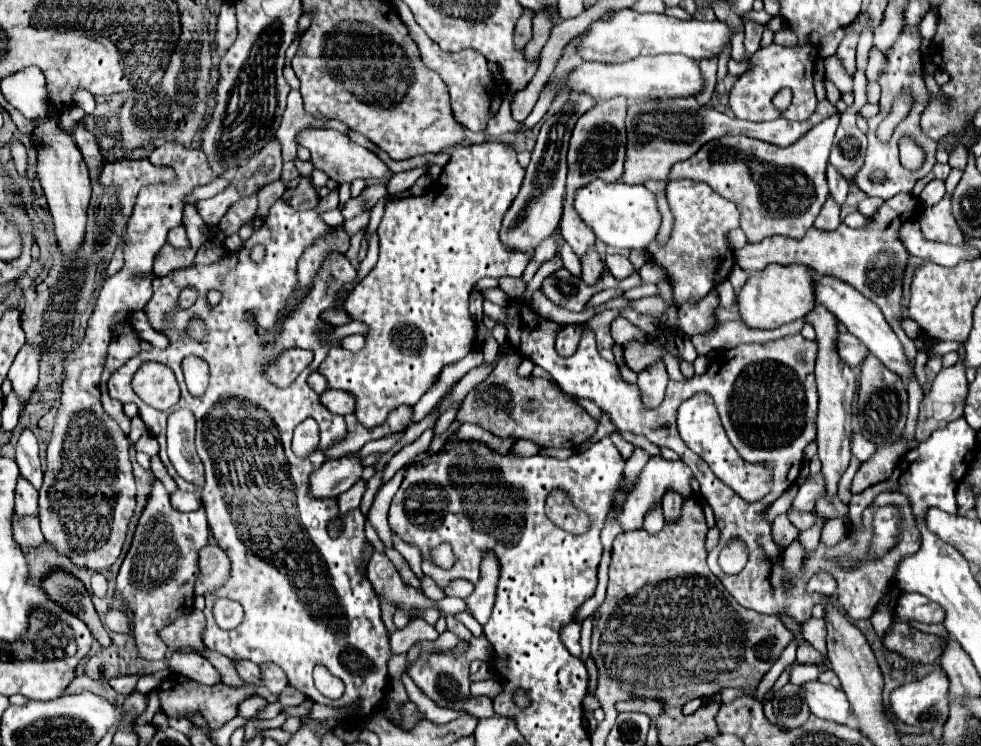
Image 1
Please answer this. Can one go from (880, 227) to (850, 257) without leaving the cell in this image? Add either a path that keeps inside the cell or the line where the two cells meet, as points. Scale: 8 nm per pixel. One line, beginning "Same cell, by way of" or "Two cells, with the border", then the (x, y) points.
Same cell, by way of (870, 248)

